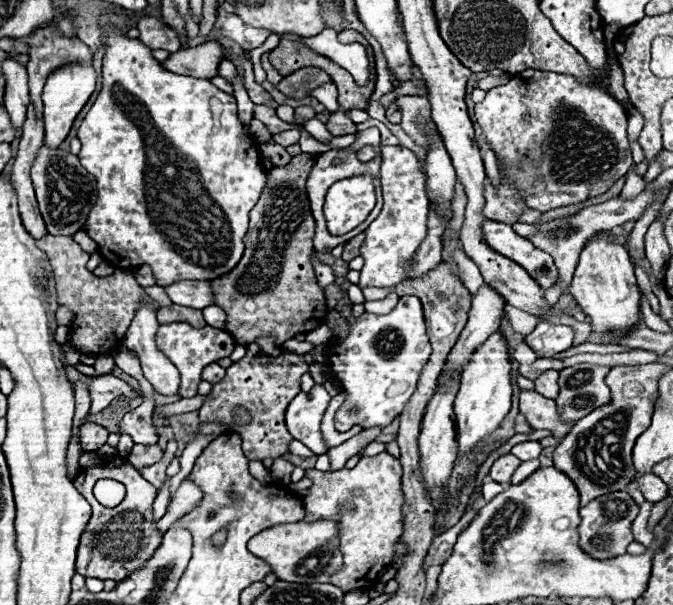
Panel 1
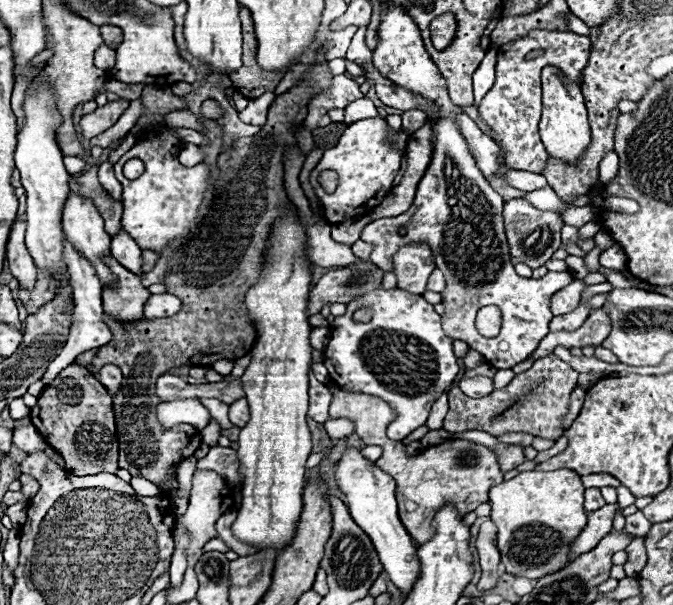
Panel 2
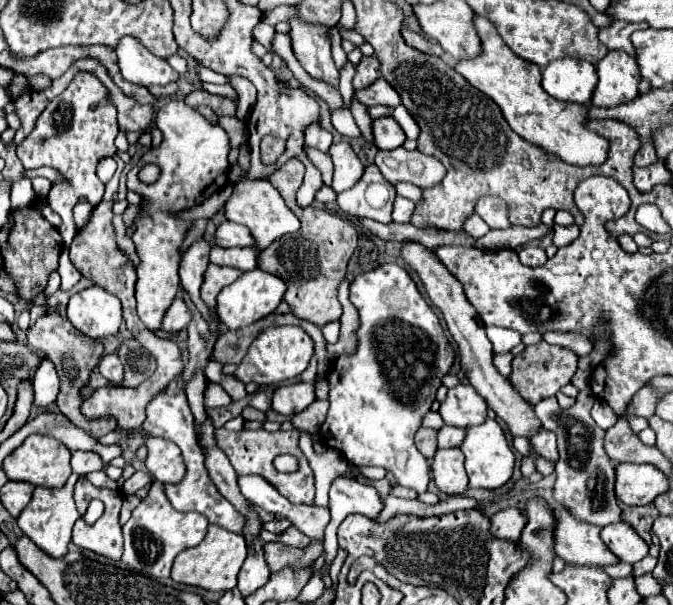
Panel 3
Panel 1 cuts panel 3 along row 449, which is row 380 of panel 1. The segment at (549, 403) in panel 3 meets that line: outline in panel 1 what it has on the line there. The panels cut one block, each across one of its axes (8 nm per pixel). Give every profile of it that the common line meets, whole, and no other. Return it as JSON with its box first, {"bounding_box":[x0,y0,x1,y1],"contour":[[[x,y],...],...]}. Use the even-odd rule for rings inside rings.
{"bounding_box":[554,364,610,422],"contour":[[[576,364],[564,368],[558,378],[558,398],[554,400],[564,422],[576,422],[590,410],[610,402],[610,390],[604,384],[610,366]]]}

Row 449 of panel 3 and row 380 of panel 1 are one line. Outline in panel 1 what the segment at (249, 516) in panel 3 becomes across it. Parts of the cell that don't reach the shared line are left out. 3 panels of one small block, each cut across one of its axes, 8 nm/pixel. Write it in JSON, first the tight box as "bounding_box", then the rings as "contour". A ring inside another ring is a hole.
{"bounding_box":[202,362,226,384],"contour":[[[214,362],[214,364],[210,364],[210,366],[206,366],[206,368],[202,370],[202,380],[210,382],[210,384],[216,384],[216,382],[220,382],[220,380],[224,378],[224,372],[226,372],[226,370]]]}

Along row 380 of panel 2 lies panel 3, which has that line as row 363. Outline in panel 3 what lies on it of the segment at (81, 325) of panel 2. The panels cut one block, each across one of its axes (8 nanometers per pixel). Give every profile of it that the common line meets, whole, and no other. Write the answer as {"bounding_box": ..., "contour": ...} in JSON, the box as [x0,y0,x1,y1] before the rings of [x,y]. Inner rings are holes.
{"bounding_box":[34,360,60,410],"contour":[[[44,360],[34,378],[34,404],[40,410],[46,410],[52,402],[56,402],[58,386],[60,386],[60,380],[54,370],[54,364],[50,360]]]}

